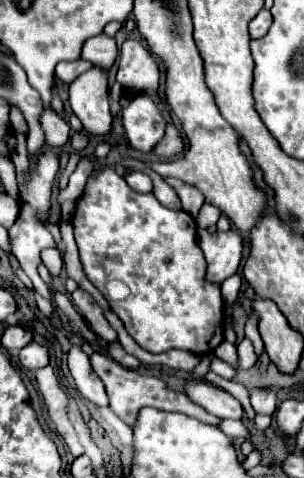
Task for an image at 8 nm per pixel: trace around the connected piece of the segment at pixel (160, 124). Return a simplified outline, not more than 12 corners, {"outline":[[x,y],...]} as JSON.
{"outline":[[150,97],[122,109],[130,147],[152,151],[166,121]]}

